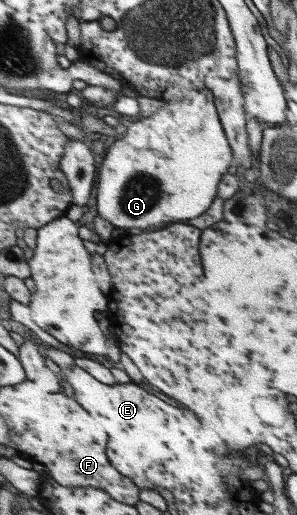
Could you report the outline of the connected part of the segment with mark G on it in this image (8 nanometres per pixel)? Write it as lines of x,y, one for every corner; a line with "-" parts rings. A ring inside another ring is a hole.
209,89
191,92
192,95
184,99
162,99
163,106
161,108
150,114
150,116
132,122
128,126
128,129
124,129
126,132
122,133
122,139
118,139
118,141
114,142
114,145
112,145
104,155
96,183
97,209
98,214
106,221
109,221
114,227
122,227
124,230
138,227
138,229
132,229
134,232
135,230
162,230
166,228
166,225
170,225
170,223
184,223
187,222
188,219
196,219
196,217
204,215
204,213
210,209
210,205
214,203
214,199
218,197
218,185
220,185
224,175
228,173
230,166
235,165
232,162
234,161
234,151
232,151
230,141
228,141
228,137
226,137
226,131
224,131
224,127
222,127
222,121
220,121
220,117
218,117
218,111
216,111
216,105
214,105
214,92

